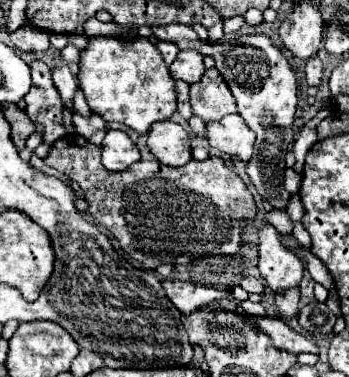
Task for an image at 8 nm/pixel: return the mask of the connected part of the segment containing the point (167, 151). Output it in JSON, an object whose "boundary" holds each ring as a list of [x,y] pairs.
{"boundary":[[[170,119],[156,123],[150,129],[146,143],[148,149],[154,153],[154,157],[164,165],[178,167],[186,165],[192,159],[188,131]]]}

